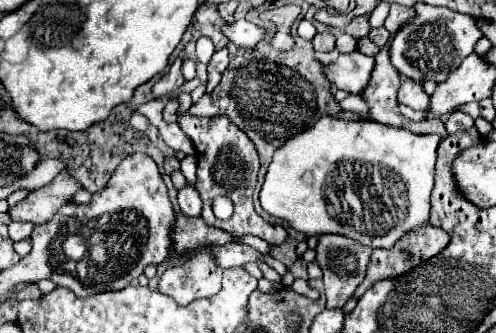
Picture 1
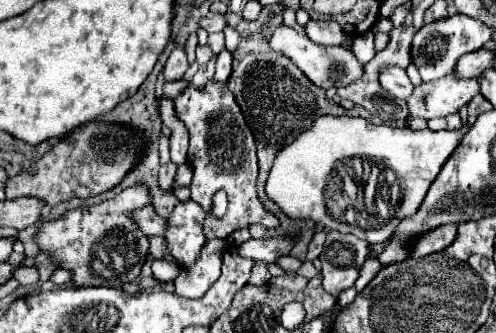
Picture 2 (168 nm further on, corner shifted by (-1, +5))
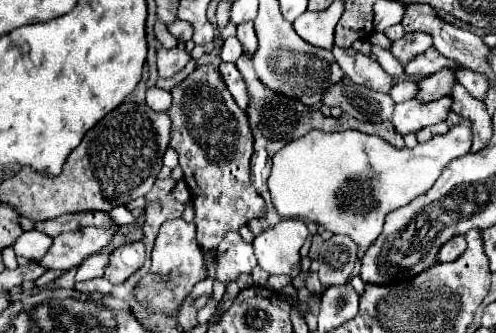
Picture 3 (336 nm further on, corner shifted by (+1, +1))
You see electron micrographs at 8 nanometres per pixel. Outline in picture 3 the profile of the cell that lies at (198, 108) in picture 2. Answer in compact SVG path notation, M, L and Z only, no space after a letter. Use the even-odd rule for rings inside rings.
M198 66L178 88L172 90L172 108L168 110L172 120L172 140L170 146L180 156L180 166L184 170L184 180L192 192L194 222L198 228L198 244L204 250L216 250L224 234L238 232L240 226L246 226L254 218L266 216L264 198L254 190L250 182L250 156L252 156L252 132L248 126L246 112L234 102L226 90L220 74L212 66Z

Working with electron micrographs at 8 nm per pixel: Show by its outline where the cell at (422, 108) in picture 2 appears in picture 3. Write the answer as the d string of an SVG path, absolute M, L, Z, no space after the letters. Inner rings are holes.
M450 96L432 100L432 102L420 102L418 98L412 98L408 102L396 104L392 124L394 124L396 132L400 132L404 136L408 132L418 132L420 128L446 120L450 108L452 108Z

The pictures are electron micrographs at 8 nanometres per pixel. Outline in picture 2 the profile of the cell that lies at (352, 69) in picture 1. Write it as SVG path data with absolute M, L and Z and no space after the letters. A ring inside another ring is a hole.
M278 26L270 40L270 50L290 58L304 74L310 82L314 82L318 88L324 88L328 90L330 86L346 86L348 82L356 82L360 76L362 76L362 64L356 60L356 56L352 54L352 50L346 50L346 48L340 48L340 46L320 46L320 44L314 44L310 38L298 34L294 28L290 26Z

